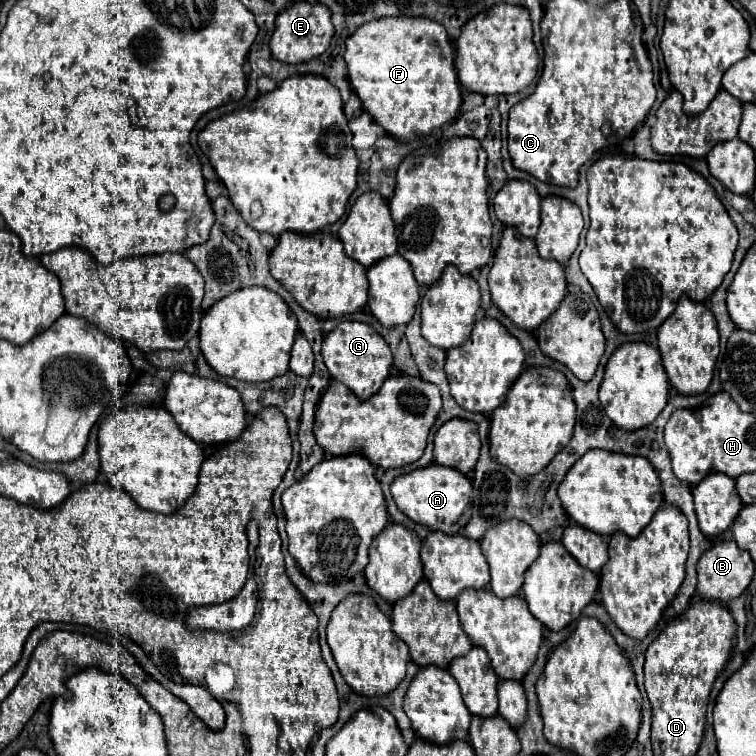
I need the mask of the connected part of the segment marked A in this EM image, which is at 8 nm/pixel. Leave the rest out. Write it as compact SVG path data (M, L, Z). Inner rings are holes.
M431 464L427 468L419 468L411 474L403 474L393 480L391 494L397 508L409 516L413 522L423 524L431 530L441 530L445 534L459 534L469 520L469 506L471 506L471 482L467 476L453 468L445 468L439 464Z

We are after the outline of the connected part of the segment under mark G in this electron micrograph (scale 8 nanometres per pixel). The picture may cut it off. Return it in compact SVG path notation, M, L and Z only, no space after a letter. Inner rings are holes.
M339 322L323 340L323 360L335 380L343 382L359 400L365 400L373 396L389 376L391 350L369 324Z

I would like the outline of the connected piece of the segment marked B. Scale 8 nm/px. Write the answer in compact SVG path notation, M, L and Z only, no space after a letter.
M723 540L717 542L715 546L711 546L699 560L697 564L697 574L699 574L699 582L697 582L697 594L705 600L719 600L719 602L729 602L737 596L741 596L745 592L745 588L749 586L753 572L755 570L755 562L751 560L749 552L741 550L737 546L735 540Z

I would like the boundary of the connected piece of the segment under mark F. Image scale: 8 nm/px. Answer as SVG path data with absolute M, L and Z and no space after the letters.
M379 18L377 22L365 22L365 26L359 26L355 34L349 36L349 42L345 42L345 62L351 88L373 120L383 126L389 136L401 142L427 136L459 116L461 88L453 60L453 46L445 28L429 18Z

